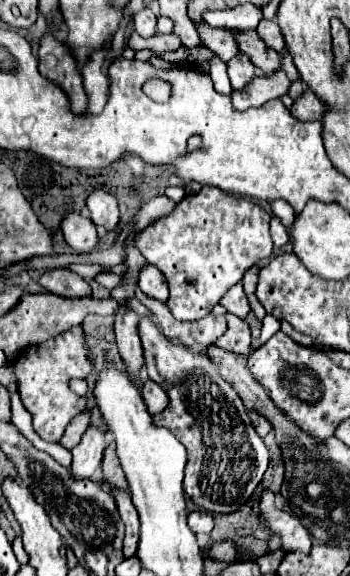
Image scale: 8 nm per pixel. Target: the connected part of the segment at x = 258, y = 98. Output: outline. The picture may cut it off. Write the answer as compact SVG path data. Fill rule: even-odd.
M281 68L271 74L257 74L243 90L237 90L231 94L233 108L235 110L259 108L265 102L287 94L289 86L291 86L291 82L289 82L285 70L281 70Z

